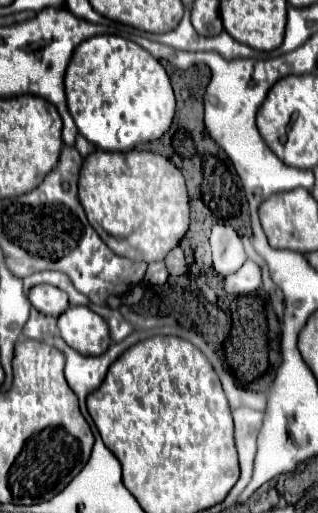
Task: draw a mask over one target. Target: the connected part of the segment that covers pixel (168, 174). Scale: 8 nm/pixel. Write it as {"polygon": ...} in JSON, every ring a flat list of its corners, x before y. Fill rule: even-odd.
{"polygon":[[91,152,79,172,79,202,101,240,117,256,137,262,163,260,189,228,189,198,183,174,165,156,153,152],[163,220,175,220,175,226]]}

